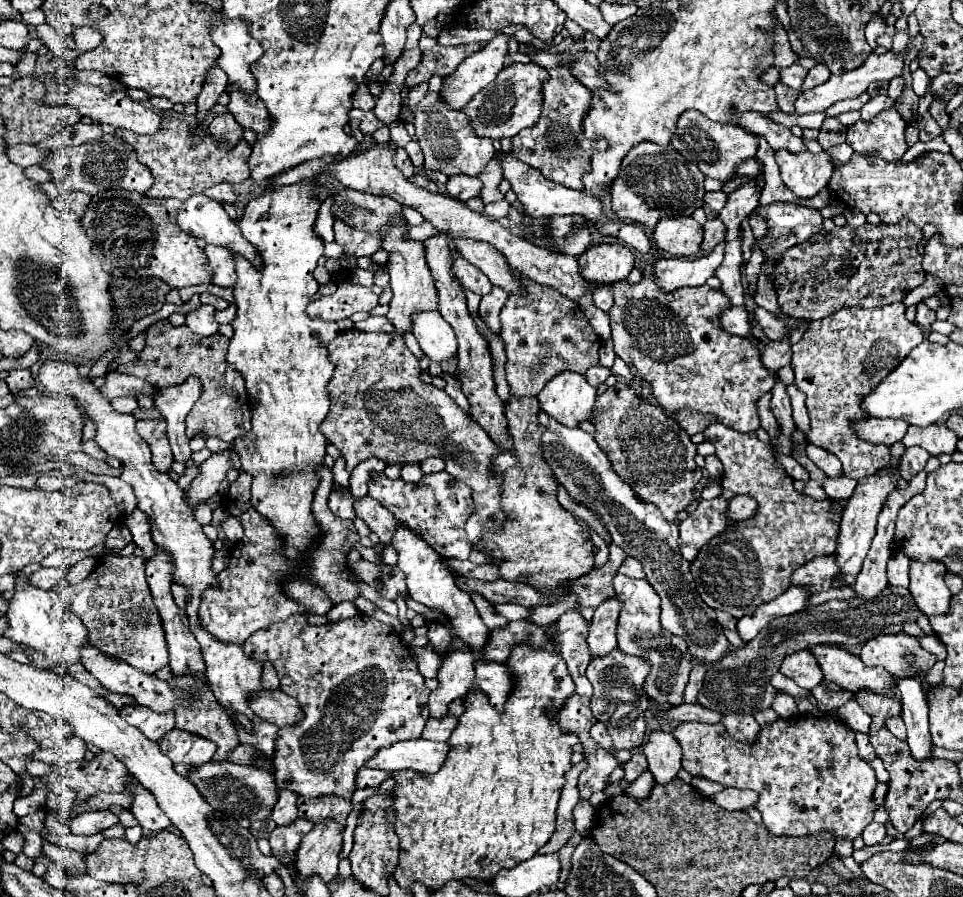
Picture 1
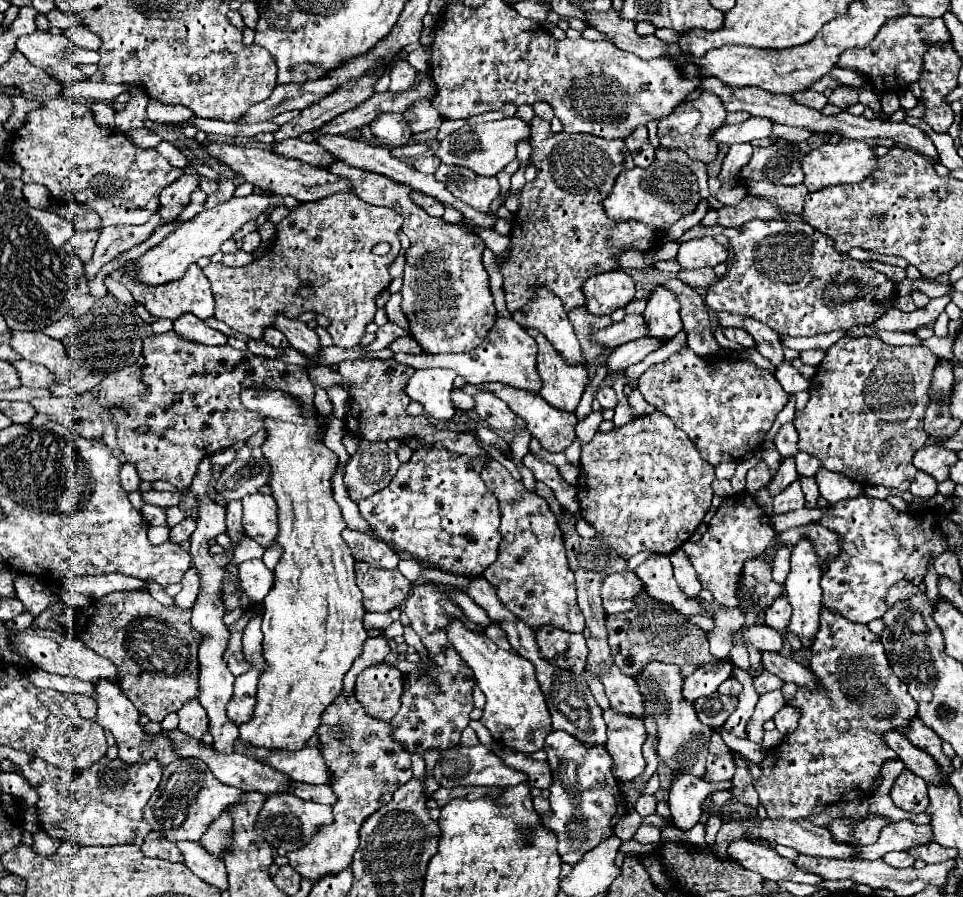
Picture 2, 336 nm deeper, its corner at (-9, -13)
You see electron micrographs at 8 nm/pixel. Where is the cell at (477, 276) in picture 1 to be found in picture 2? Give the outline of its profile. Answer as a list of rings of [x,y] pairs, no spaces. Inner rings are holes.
[[[502,317],[496,319],[496,323],[490,329],[484,343],[478,349],[470,351],[470,353],[462,353],[462,355],[450,355],[450,353],[446,353],[446,355],[396,353],[394,359],[398,363],[406,363],[406,365],[410,365],[414,369],[430,369],[430,367],[452,369],[458,375],[462,375],[468,383],[476,383],[476,385],[478,383],[488,383],[488,381],[500,381],[500,383],[506,383],[510,387],[532,391],[532,393],[538,393],[540,387],[542,387],[540,375],[538,375],[538,369],[536,369],[536,341],[518,323],[514,323],[512,319],[502,319]]]

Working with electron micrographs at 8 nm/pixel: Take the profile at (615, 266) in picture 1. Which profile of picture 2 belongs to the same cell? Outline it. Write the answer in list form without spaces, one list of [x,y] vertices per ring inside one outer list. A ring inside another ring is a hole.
[[[622,269],[590,277],[582,291],[586,295],[586,309],[592,315],[612,315],[616,309],[626,307],[636,293],[634,279]]]

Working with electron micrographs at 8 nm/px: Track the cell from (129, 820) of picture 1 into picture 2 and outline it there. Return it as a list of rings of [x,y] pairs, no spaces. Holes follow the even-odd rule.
[[[154,831],[144,839],[142,853],[146,857],[154,857],[154,859],[166,859],[166,861],[174,861],[174,863],[184,863],[182,853],[178,853],[178,847],[174,843],[170,843],[170,841],[160,841],[158,833],[154,833]]]

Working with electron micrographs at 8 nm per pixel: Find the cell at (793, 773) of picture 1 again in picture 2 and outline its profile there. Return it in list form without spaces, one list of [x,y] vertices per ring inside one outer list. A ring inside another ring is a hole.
[[[822,609],[820,615],[820,631],[816,635],[814,645],[810,647],[812,661],[810,669],[818,679],[822,679],[824,691],[806,691],[806,687],[798,687],[796,695],[786,705],[798,705],[800,721],[798,729],[784,737],[784,741],[766,751],[762,765],[754,765],[748,761],[750,771],[754,775],[754,785],[768,811],[768,819],[800,819],[808,817],[810,811],[818,805],[860,801],[872,795],[872,781],[878,775],[880,767],[888,759],[896,759],[896,751],[882,743],[882,731],[906,731],[910,719],[916,717],[918,705],[910,699],[906,683],[900,681],[884,653],[880,637],[874,635],[866,625],[852,623],[842,619],[828,609]]]

